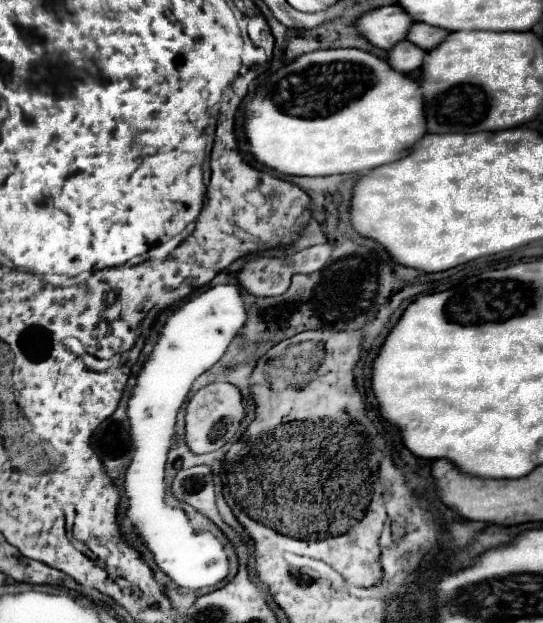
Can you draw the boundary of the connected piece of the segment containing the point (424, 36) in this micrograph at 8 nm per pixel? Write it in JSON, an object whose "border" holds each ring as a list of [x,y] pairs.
{"border":[[[416,22],[412,26],[412,30],[408,32],[408,40],[424,50],[434,50],[450,32],[444,30],[444,28],[436,28],[436,26],[430,26],[430,24],[424,24],[424,22]]]}

